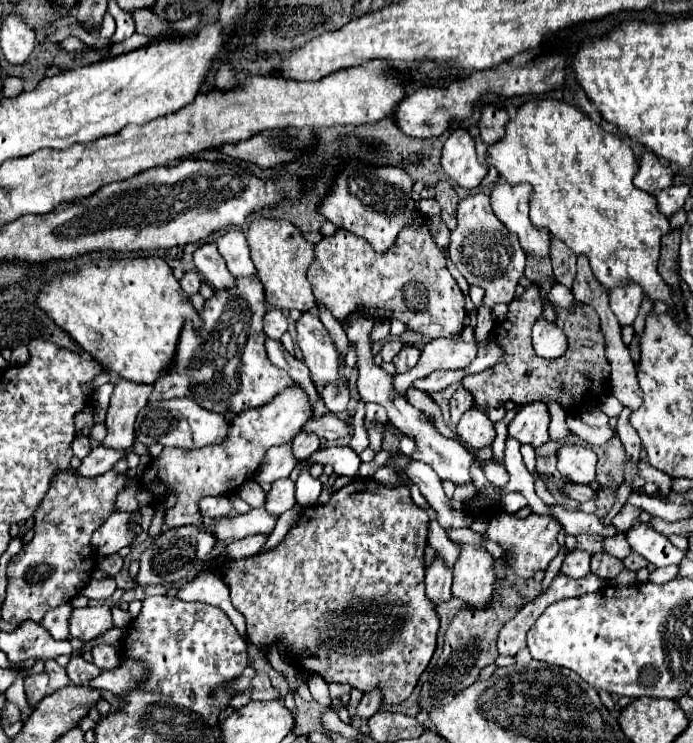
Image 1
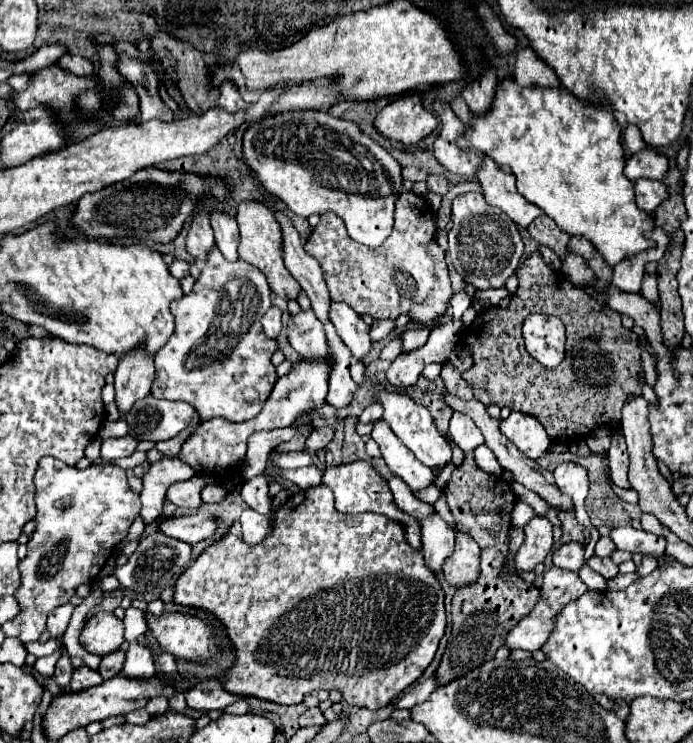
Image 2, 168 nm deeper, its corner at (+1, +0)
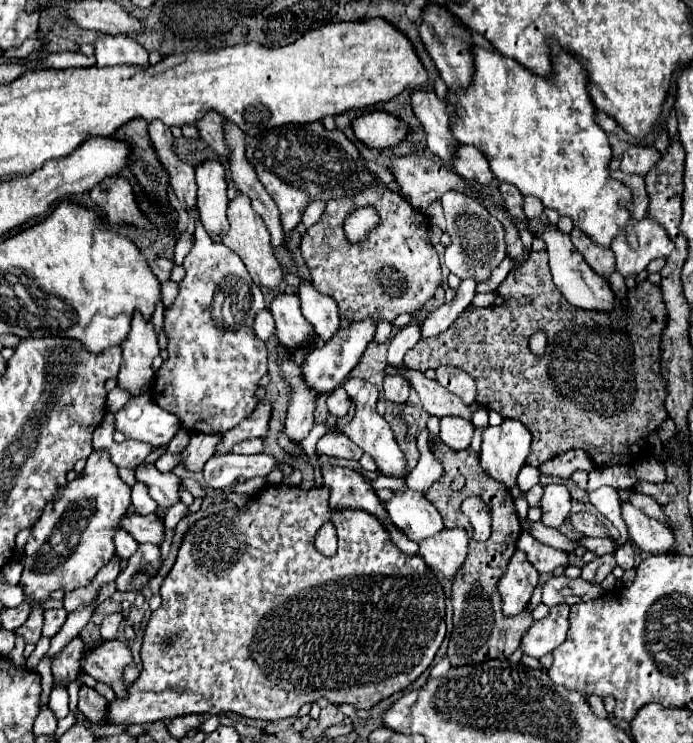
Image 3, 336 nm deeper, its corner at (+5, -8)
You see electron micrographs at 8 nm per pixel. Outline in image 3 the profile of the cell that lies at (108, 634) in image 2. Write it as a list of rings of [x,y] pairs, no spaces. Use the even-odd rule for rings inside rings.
[[[105,640],[99,648],[83,656],[83,670],[97,682],[109,684],[117,698],[127,698],[127,684],[123,682],[123,668],[133,660],[127,644],[117,640]]]

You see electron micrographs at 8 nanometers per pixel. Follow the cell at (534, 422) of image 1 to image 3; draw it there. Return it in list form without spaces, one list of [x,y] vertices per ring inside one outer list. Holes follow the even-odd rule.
[[[503,420],[503,424],[495,428],[485,428],[479,454],[481,468],[511,490],[519,468],[529,456],[529,446],[531,434],[517,420]]]

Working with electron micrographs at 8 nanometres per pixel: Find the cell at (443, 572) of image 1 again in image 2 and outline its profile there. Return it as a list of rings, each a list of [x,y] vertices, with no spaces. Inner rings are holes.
[[[439,516],[421,520],[421,532],[423,532],[421,538],[423,538],[423,554],[427,568],[439,574],[443,562],[453,554],[455,532]]]

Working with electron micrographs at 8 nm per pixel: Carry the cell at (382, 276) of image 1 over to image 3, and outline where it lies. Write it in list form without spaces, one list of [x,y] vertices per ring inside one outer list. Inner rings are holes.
[[[377,184],[377,186],[369,186],[361,190],[359,194],[351,198],[343,196],[343,198],[329,200],[323,212],[323,218],[305,230],[301,238],[301,254],[305,258],[305,264],[311,270],[311,278],[313,278],[311,284],[315,286],[315,290],[319,290],[325,296],[331,296],[337,302],[341,320],[353,322],[353,320],[363,320],[371,316],[375,322],[391,322],[401,312],[413,314],[415,310],[419,310],[429,298],[433,298],[437,286],[441,284],[443,276],[441,276],[439,256],[433,244],[429,242],[427,232],[429,232],[429,224],[425,214],[413,210],[413,206],[409,206],[409,202],[405,202],[405,198],[399,192]],[[365,206],[373,206],[381,220],[365,236],[365,240],[361,240],[359,244],[351,244],[349,240],[345,240],[345,230],[343,230],[345,218],[353,210],[365,208]]]

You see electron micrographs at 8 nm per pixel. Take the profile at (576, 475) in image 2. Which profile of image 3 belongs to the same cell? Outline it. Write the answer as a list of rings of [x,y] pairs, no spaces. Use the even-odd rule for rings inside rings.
[[[547,484],[545,494],[541,498],[541,522],[549,528],[561,528],[569,518],[571,496],[563,484]]]

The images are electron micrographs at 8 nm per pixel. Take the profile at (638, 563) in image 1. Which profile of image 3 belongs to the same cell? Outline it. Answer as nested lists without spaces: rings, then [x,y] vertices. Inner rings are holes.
[[[607,554],[607,556],[597,556],[591,564],[585,564],[583,566],[583,572],[581,572],[581,578],[587,580],[587,582],[595,582],[595,584],[601,584],[601,580],[611,574],[611,570],[615,568],[615,556],[613,554]]]

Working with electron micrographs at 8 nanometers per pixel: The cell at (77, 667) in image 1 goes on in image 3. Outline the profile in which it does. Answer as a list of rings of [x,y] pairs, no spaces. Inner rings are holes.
[[[81,686],[81,690],[79,690],[79,712],[95,724],[107,724],[107,700],[93,688]]]

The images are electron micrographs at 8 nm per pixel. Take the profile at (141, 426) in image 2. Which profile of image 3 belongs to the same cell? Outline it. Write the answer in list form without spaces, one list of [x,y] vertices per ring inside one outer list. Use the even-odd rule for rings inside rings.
[[[149,394],[133,396],[119,412],[115,412],[115,422],[117,430],[127,438],[149,442],[155,448],[171,442],[181,428],[181,422],[149,400]]]

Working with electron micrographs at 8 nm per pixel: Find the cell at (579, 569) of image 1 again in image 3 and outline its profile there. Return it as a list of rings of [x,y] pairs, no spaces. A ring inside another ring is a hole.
[[[521,532],[521,538],[517,540],[517,548],[527,554],[527,560],[539,570],[539,572],[553,572],[557,566],[567,564],[567,552],[555,550],[551,546],[545,546],[537,542],[529,532]]]

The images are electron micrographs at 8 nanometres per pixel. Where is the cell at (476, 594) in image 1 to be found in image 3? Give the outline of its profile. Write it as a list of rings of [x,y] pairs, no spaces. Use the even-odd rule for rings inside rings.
[[[445,528],[439,534],[419,542],[419,554],[423,560],[443,572],[447,578],[453,578],[467,554],[467,532],[461,528]]]

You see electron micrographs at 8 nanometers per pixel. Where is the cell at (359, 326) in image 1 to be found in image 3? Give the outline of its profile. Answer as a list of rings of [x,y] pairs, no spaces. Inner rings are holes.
[[[301,282],[297,296],[301,300],[301,312],[307,322],[313,324],[321,340],[329,340],[339,330],[339,314],[333,298],[323,296],[309,282]]]

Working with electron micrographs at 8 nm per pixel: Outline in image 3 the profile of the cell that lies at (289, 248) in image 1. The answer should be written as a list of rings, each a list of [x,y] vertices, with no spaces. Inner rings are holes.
[[[237,192],[237,196],[233,200],[229,200],[227,220],[229,220],[229,230],[225,234],[221,234],[221,242],[243,260],[243,264],[247,266],[247,272],[251,274],[251,278],[257,286],[277,288],[281,282],[281,276],[283,276],[281,266],[273,254],[273,246],[269,242],[269,230],[267,230],[263,218],[253,210],[251,198],[247,198],[247,194]]]

